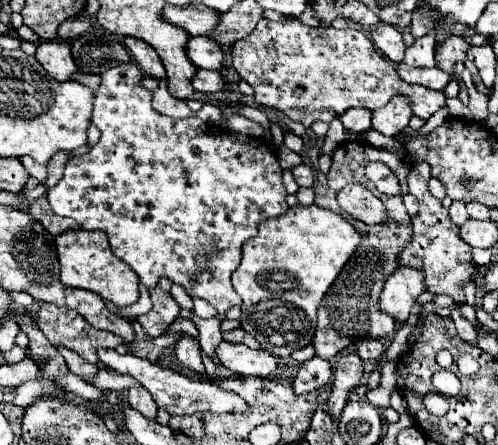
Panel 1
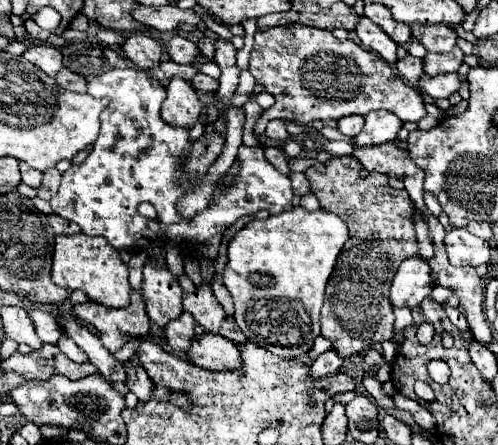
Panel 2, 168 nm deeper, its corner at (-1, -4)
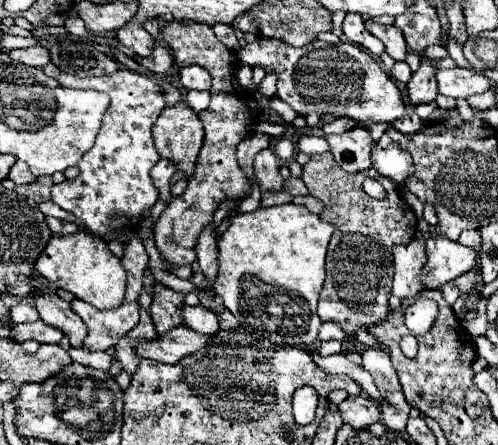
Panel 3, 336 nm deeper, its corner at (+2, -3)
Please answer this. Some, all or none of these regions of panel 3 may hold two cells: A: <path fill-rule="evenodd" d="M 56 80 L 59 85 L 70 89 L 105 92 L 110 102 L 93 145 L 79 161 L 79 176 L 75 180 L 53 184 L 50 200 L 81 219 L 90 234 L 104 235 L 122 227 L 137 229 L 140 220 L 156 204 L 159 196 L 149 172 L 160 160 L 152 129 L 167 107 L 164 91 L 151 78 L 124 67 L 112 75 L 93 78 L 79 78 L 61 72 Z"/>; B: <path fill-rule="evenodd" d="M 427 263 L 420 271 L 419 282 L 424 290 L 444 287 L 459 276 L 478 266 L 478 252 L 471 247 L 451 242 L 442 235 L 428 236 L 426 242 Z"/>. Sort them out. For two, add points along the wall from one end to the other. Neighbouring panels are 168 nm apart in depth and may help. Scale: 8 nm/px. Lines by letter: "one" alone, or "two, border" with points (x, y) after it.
A: one
B: one

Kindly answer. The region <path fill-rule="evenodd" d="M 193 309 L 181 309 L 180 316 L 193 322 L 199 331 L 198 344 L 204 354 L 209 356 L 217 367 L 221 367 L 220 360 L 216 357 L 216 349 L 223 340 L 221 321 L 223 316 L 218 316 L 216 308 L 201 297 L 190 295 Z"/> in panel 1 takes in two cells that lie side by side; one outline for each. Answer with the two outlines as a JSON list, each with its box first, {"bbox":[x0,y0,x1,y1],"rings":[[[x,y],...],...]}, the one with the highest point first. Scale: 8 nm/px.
[{"bbox":[190,295,218,318],"rings":[[[190,295],[193,301],[193,312],[197,314],[200,318],[211,318],[213,316],[218,315],[216,308],[210,303],[204,300],[201,297],[197,297],[196,295]]]},{"bbox":[180,309,223,367],"rings":[[[181,309],[180,316],[193,322],[199,331],[198,344],[204,354],[209,356],[217,367],[221,367],[220,360],[216,357],[216,349],[223,340],[221,333],[221,321],[223,316],[200,318],[193,309]]]}]

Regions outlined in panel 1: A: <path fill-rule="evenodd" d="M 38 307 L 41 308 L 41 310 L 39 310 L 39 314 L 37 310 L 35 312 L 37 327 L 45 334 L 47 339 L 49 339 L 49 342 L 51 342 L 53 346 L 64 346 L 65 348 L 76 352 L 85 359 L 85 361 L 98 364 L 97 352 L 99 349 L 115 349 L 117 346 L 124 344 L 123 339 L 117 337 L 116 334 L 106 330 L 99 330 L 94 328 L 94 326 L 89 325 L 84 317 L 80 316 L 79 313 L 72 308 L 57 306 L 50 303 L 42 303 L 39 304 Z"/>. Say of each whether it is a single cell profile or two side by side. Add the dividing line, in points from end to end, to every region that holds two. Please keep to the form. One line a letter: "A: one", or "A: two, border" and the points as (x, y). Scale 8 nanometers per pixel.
A: one

